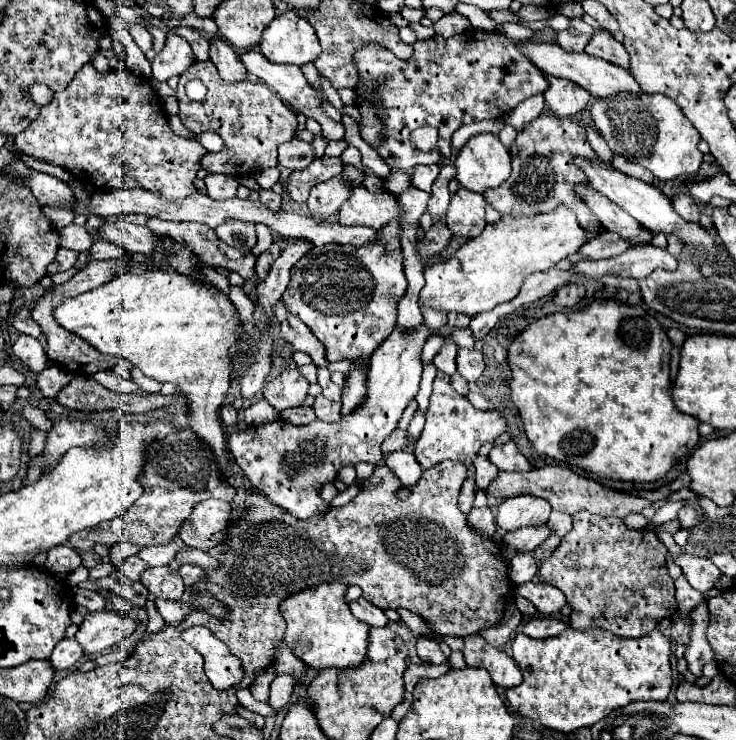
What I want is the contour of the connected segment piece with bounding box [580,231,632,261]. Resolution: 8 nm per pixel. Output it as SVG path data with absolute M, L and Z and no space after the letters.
M606 231L604 235L600 235L596 241L590 241L588 245L584 245L584 249L580 249L582 255L590 257L590 259L608 259L608 257L616 257L624 251L628 251L632 247L632 241L620 237L618 233Z

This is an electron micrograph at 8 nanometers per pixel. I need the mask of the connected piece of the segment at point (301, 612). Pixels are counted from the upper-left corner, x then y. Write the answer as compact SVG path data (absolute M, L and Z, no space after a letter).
M322 583L298 593L292 593L280 603L280 613L286 619L284 643L302 659L308 667L326 669L326 667L356 667L364 661L368 651L368 633L370 627L352 617L348 603L344 599L348 585L344 583Z

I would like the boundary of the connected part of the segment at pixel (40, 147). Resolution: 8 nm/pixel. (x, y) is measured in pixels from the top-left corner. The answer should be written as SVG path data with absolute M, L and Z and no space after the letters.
M92 63L82 65L70 85L58 91L50 105L40 109L38 119L30 127L16 135L14 143L24 153L32 155L38 161L58 165L72 173L78 181L90 183L102 189L150 189L160 193L164 199L180 201L194 193L194 179L200 169L200 157L206 153L200 141L178 137L166 119L166 113L160 113L160 97L150 81L142 75L136 75L128 69L114 69L100 73Z

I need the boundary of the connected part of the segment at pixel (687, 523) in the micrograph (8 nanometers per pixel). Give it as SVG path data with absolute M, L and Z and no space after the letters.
M684 505L682 509L680 509L680 513L678 513L678 519L680 519L680 523L682 523L682 527L692 527L692 525L696 525L696 523L700 523L700 521L704 521L706 519L706 515L700 515L692 505Z

